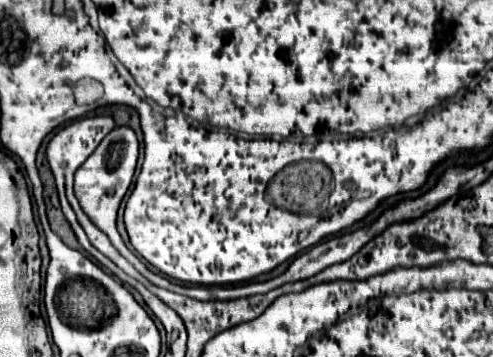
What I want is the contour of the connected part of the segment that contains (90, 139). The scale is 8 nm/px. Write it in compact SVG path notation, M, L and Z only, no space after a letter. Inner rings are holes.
M90 116L90 118L82 118L76 120L72 124L68 124L66 128L58 130L54 134L54 138L50 140L48 148L46 148L46 156L48 156L48 164L52 168L52 174L56 178L56 182L60 184L60 188L64 186L66 189L66 197L70 203L70 192L74 194L74 174L76 168L80 164L86 162L86 158L98 148L98 144L102 142L102 138L114 130L114 120L110 116Z

